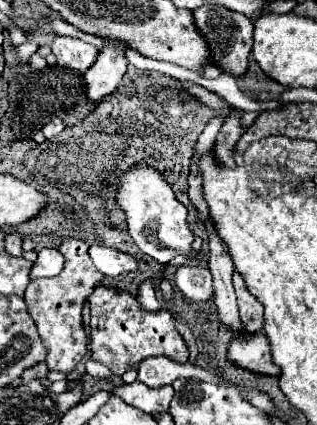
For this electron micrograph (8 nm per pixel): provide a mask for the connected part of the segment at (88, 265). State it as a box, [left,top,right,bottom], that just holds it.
[25,238,103,372]

